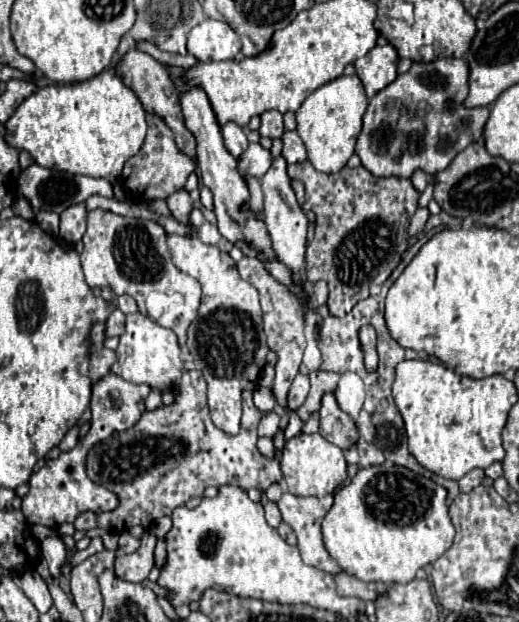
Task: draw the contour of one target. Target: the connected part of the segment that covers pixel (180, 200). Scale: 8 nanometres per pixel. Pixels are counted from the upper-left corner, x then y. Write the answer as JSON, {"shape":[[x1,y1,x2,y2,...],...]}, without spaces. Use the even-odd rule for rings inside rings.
{"shape":[[182,189,182,191,176,191,174,195,170,195,166,199,166,203,168,203,168,209,170,209,172,217,180,225,188,227,190,229,190,237,194,237,196,235,196,227,192,227,192,223,190,223,190,211,192,211,192,199,190,199,190,195]]}

